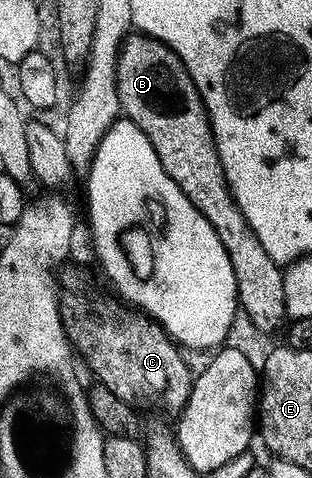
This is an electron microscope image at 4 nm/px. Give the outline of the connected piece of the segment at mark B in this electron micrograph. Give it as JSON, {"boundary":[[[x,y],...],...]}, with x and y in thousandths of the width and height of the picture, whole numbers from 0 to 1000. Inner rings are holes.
{"boundary":[[[423,71],[397,86],[372,132],[372,178],[385,232],[494,305],[519,356],[609,414],[609,423],[686,473],[686,490],[712,506],[737,540],[737,556],[756,584],[756,623],[776,653],[833,695],[872,695],[897,676],[913,676],[917,615],[910,613],[910,569],[840,523],[840,506],[801,481],[788,456],[750,423],[744,402],[718,370],[718,349],[705,343],[692,293],[679,285],[679,257],[654,232],[654,213],[612,167],[580,163],[561,176],[545,159],[561,142],[580,140],[577,121],[481,75]]]}

